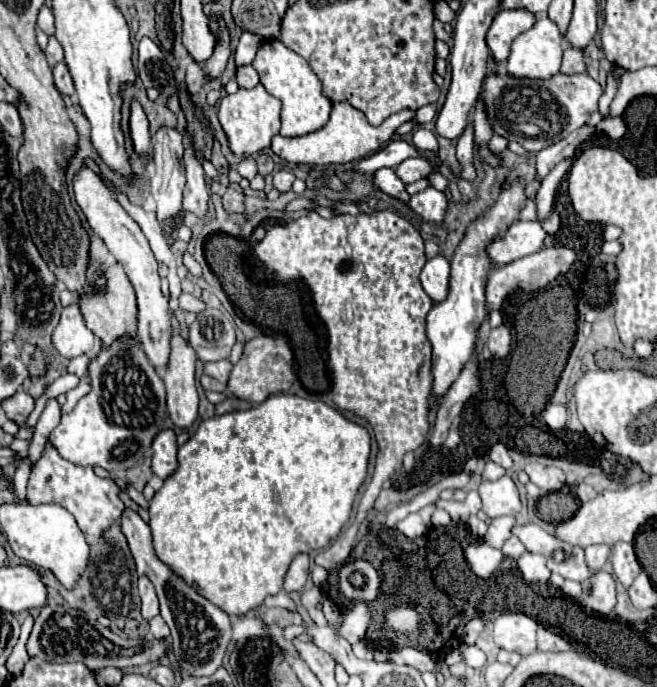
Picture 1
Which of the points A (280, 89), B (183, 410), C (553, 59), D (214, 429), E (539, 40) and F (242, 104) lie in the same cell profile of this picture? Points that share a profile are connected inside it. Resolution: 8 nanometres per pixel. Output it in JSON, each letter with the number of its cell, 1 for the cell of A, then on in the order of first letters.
{"A":1,"B":2,"C":3,"D":4,"E":3,"F":5}

